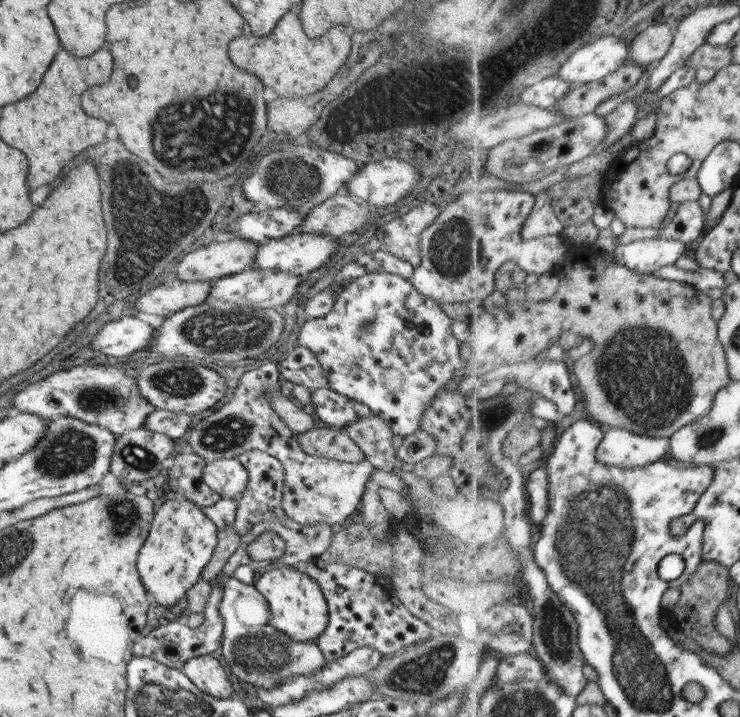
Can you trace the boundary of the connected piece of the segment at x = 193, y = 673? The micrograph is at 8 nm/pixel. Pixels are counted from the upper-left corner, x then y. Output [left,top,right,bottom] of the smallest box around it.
[182,655,235,699]

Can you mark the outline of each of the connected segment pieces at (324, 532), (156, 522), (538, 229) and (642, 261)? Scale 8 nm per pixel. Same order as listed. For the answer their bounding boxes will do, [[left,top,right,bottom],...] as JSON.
[[221,450,333,577],[138,496,218,610],[523,191,567,241],[615,237,687,275]]

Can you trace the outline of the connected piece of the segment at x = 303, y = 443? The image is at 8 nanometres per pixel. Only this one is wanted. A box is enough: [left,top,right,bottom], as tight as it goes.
[298,426,366,463]

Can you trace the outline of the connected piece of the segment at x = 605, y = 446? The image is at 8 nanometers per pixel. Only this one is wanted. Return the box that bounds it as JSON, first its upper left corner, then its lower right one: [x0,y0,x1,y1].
[597,427,671,469]

